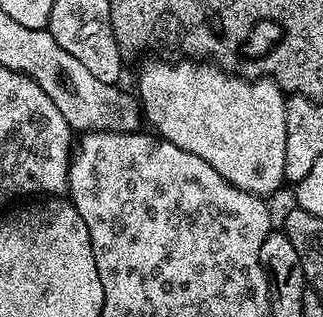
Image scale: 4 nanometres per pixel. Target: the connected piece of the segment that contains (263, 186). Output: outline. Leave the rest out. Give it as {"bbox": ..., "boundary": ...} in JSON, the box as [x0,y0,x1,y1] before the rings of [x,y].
{"bbox":[137,58,286,198],"boundary":[[[158,58],[142,72],[142,81],[138,84],[137,99],[140,112],[162,139],[204,158],[216,174],[220,174],[232,186],[250,192],[253,196],[270,198],[270,195],[284,184],[284,142],[286,141],[286,121],[282,118],[282,100],[274,92],[274,84],[242,84],[242,80],[226,80],[211,72],[206,62],[193,58],[182,58],[179,64],[165,64]]]}

